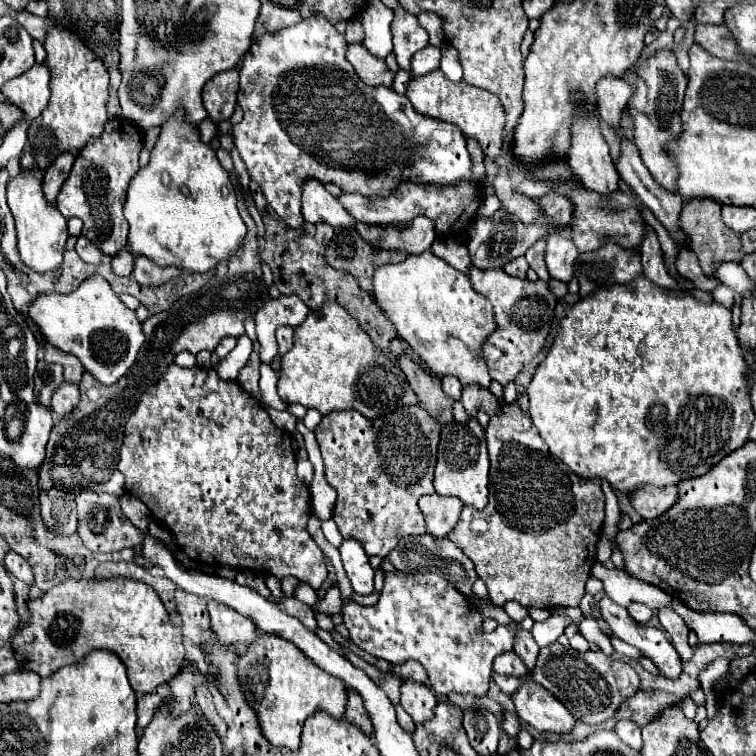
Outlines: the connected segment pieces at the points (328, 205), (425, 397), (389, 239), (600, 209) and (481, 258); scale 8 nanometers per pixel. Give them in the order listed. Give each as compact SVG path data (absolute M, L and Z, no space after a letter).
M319 181L305 185L301 211L307 223L329 223L335 229L353 229L355 225L355 219L345 211L341 201L327 193Z
M399 355L399 367L407 375L409 385L415 389L419 403L429 411L429 415L437 419L441 425L451 423L453 421L453 413L451 413L453 401L445 397L441 389L441 377L425 371L419 363L411 361L407 355Z
M417 217L409 223L397 223L397 225L365 225L357 223L355 229L359 235L379 249L401 249L407 253L423 253L431 247L437 233L433 229L433 221L427 217Z
M581 187L581 193L563 193L569 197L577 209L577 217L573 221L573 243L577 245L580 253L591 252L601 247L601 239L609 237L611 241L617 241L621 247L637 247L643 241L643 221L631 203L627 195L621 191L615 197L599 197L597 193L589 193Z
M499 209L491 219L477 217L475 223L471 225L469 233L471 233L471 239L467 243L467 249L471 255L471 263L479 269L501 269L511 259L525 255L525 251L531 245L535 245L539 239L545 237L547 229L541 229L541 225L535 225L535 227L521 225L521 221L513 221L513 217L509 217L509 213Z

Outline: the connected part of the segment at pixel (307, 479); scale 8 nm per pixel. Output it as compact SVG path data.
M297 461L297 477L301 477L303 483L311 483L313 481L313 465L311 461Z

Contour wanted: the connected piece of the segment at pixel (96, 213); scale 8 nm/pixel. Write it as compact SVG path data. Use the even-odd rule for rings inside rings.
M123 117L109 119L103 135L85 147L75 159L71 175L57 197L57 209L61 215L83 219L83 235L111 257L125 247L129 227L123 217L123 205L127 199L127 187L139 169L141 149L143 135L131 121Z

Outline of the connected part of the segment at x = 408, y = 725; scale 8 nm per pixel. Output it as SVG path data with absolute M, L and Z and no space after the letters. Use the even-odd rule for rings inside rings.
M397 705L395 709L397 709L397 721L399 721L399 725L401 725L409 735L413 735L413 733L415 733L415 723L413 723L413 719L405 713L405 709L403 709L401 705Z

